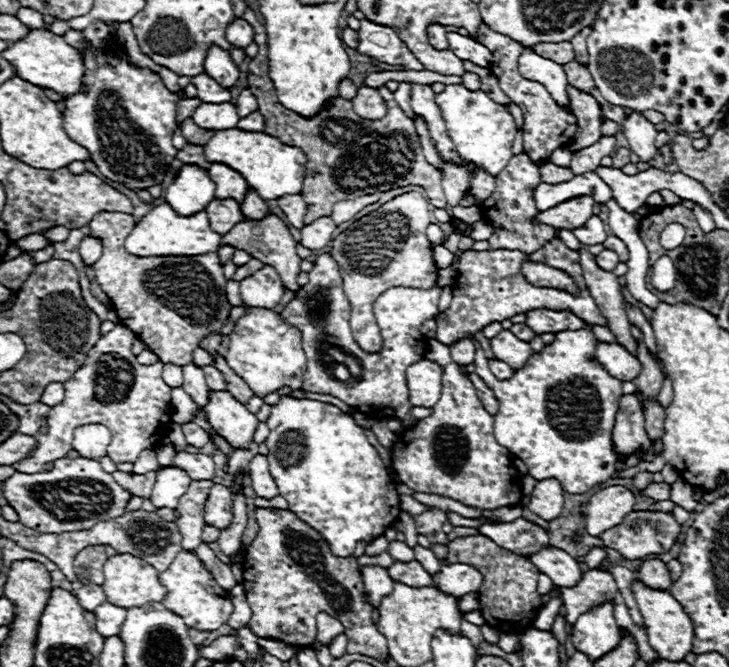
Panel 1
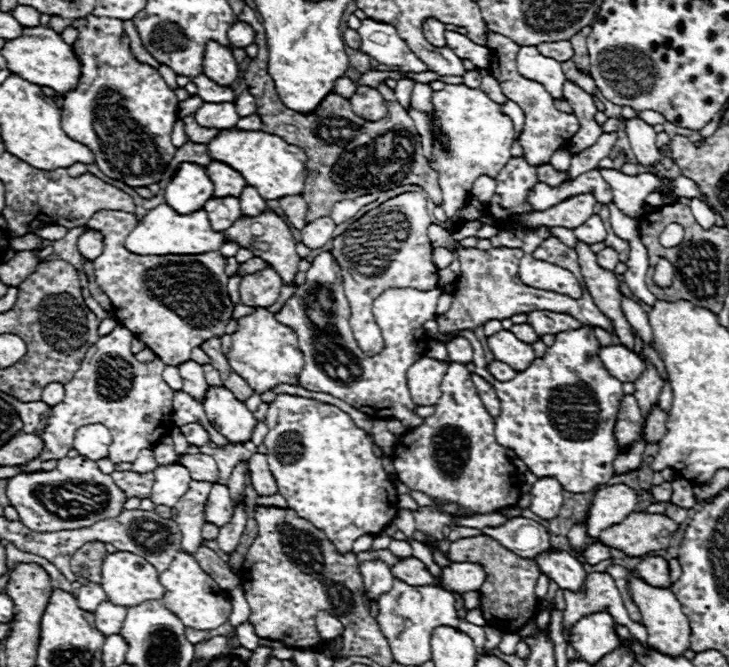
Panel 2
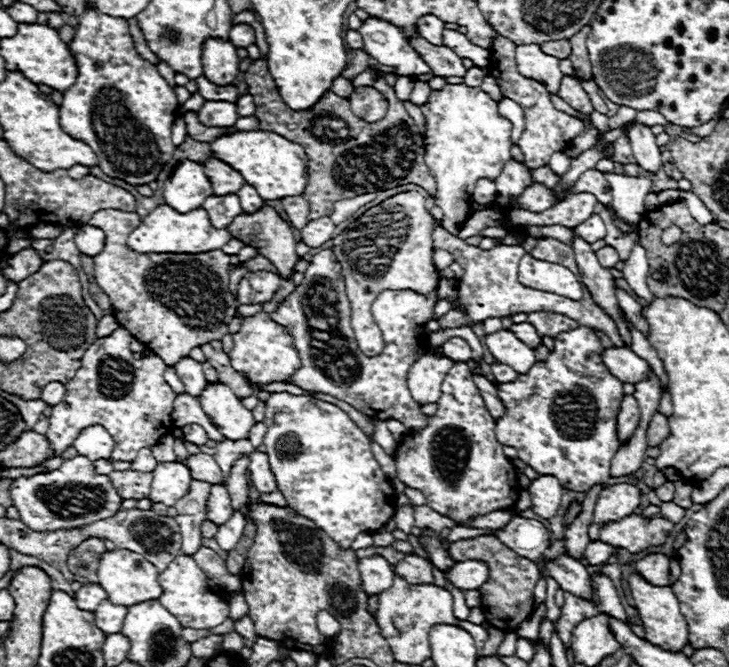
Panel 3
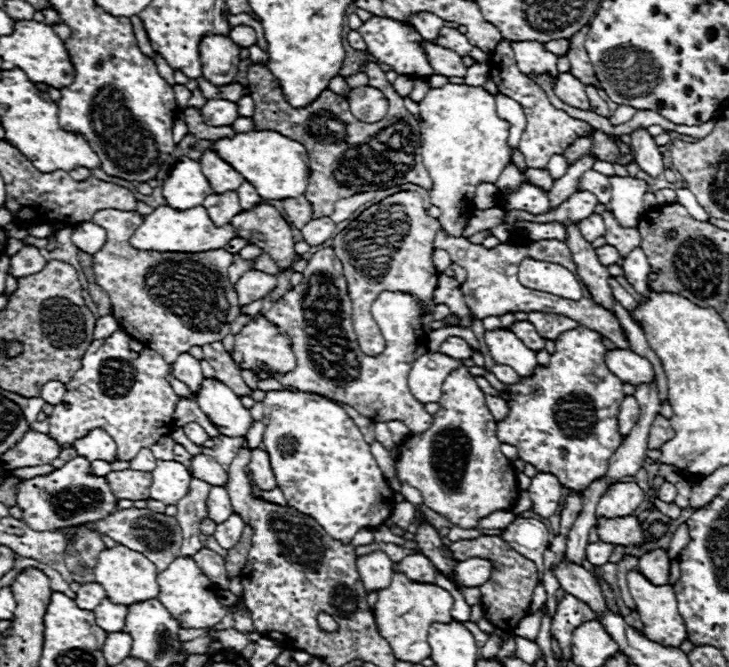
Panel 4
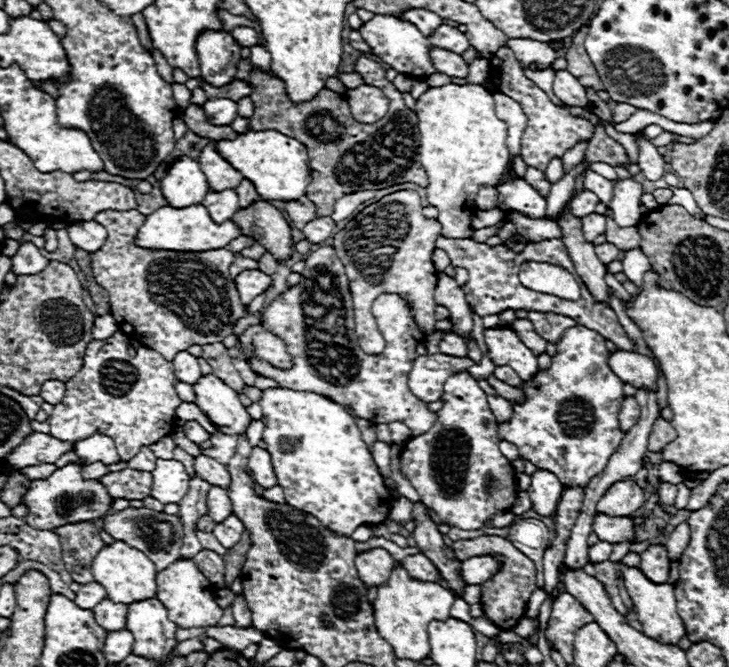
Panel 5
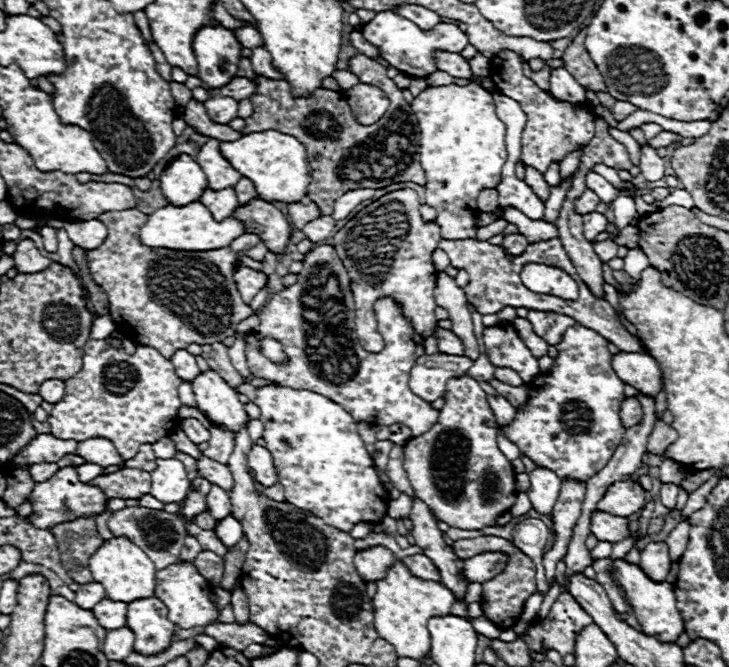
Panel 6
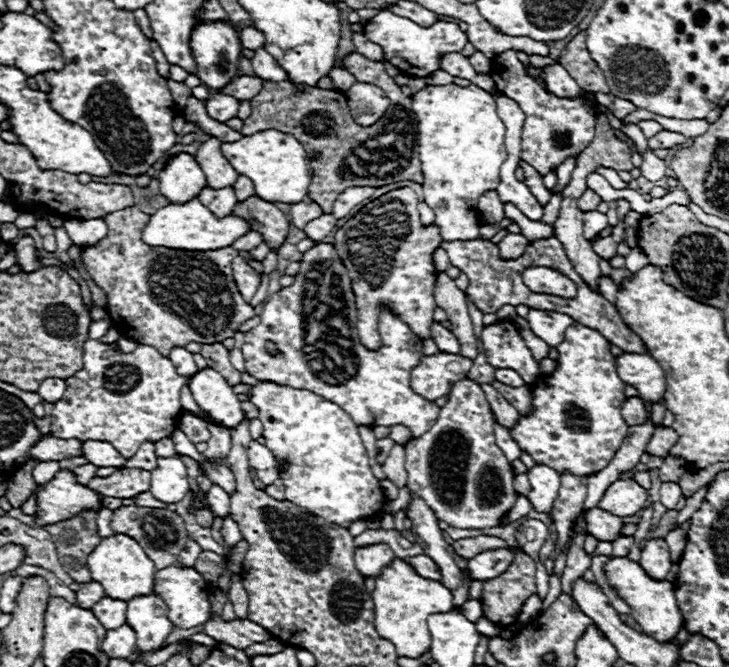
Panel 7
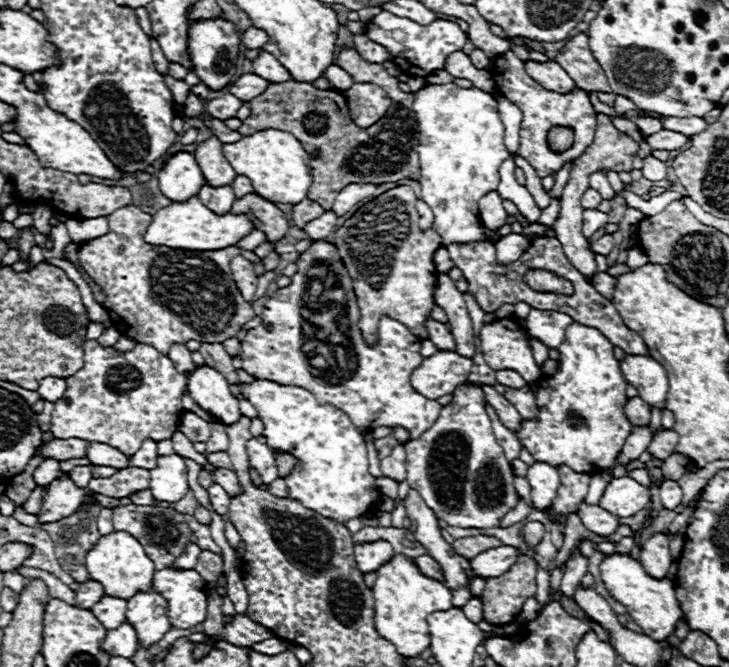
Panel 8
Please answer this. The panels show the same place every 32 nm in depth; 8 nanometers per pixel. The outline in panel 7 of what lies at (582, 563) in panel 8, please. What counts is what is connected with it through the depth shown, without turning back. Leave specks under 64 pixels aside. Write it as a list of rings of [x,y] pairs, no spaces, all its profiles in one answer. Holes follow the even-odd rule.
[[[578,532],[570,552],[568,552],[568,560],[566,560],[566,568],[564,568],[564,574],[562,574],[562,592],[564,594],[572,594],[572,586],[578,578],[582,578],[582,574],[588,570],[590,566],[590,556],[582,550],[582,544],[584,544],[584,538],[586,534],[584,532]]]

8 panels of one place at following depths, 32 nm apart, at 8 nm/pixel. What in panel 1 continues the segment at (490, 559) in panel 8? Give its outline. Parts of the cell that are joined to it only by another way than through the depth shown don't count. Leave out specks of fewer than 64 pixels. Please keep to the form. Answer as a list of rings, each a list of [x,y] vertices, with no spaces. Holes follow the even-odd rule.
[[[446,564],[432,578],[434,578],[436,588],[442,588],[442,592],[450,592],[452,596],[464,596],[468,592],[478,592],[482,584],[480,570],[468,564]]]

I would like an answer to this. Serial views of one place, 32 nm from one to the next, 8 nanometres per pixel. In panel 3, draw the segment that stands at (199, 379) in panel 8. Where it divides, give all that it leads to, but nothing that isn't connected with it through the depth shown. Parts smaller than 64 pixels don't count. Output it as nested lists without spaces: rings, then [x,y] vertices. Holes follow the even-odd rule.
[[[208,382],[198,396],[198,402],[208,418],[222,430],[222,436],[230,440],[248,438],[250,428],[256,424],[252,412],[246,410],[240,398],[220,382]],[[226,430],[230,430],[230,434],[224,434]]]

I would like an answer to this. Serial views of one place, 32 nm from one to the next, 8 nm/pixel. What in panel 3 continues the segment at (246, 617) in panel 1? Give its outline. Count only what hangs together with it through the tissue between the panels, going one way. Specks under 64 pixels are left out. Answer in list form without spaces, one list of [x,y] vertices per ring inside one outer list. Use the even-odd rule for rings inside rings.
[[[232,592],[232,600],[230,602],[230,618],[233,621],[239,620],[249,614],[248,605],[245,602],[242,592]]]

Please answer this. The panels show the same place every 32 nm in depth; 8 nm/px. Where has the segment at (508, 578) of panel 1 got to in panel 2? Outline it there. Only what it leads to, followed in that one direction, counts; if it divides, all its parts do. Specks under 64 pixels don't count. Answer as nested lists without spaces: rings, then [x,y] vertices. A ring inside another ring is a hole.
[[[484,534],[450,542],[448,556],[452,562],[470,562],[472,560],[486,568],[488,578],[478,592],[480,592],[480,610],[490,626],[504,630],[504,632],[518,632],[530,618],[534,618],[534,614],[538,610],[535,587],[536,580],[540,576],[540,568],[536,566],[534,560],[514,554],[512,550],[498,544],[494,538],[484,536]]]

